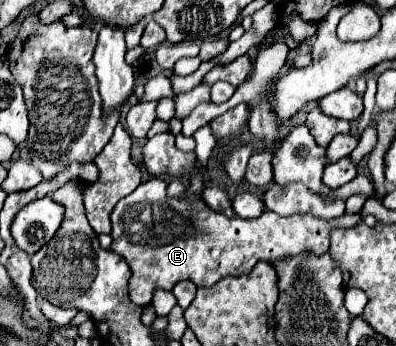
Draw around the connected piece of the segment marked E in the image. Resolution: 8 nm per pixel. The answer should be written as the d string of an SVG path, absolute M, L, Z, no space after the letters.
M200 166L190 176L182 198L170 198L166 194L166 182L154 178L140 184L112 210L110 250L120 254L130 266L132 276L128 280L128 296L134 304L148 306L154 290L172 290L180 280L190 280L196 286L212 286L220 278L252 272L260 260L274 262L306 250L324 254L328 252L332 228L350 228L362 218L360 212L344 212L338 218L324 220L310 214L280 216L270 210L264 210L264 214L254 220L238 216L226 218L224 214L210 210L200 196L204 172L206 168Z

